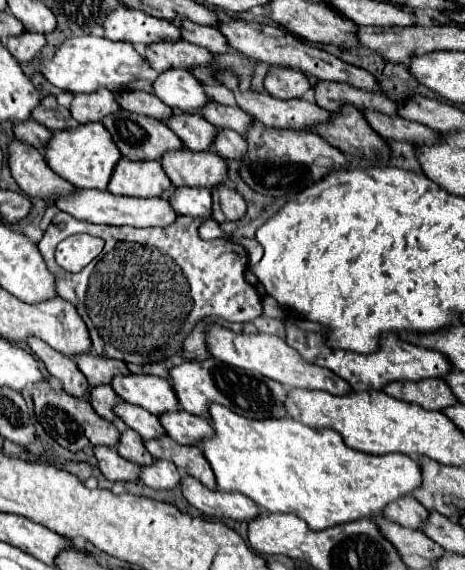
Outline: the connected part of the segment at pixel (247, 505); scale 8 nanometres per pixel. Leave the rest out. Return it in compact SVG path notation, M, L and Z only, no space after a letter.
M182 474L180 488L184 498L194 504L200 512L214 518L234 518L234 520L252 520L258 516L258 506L250 502L248 496L236 492L208 490L204 484L196 482L196 478Z

